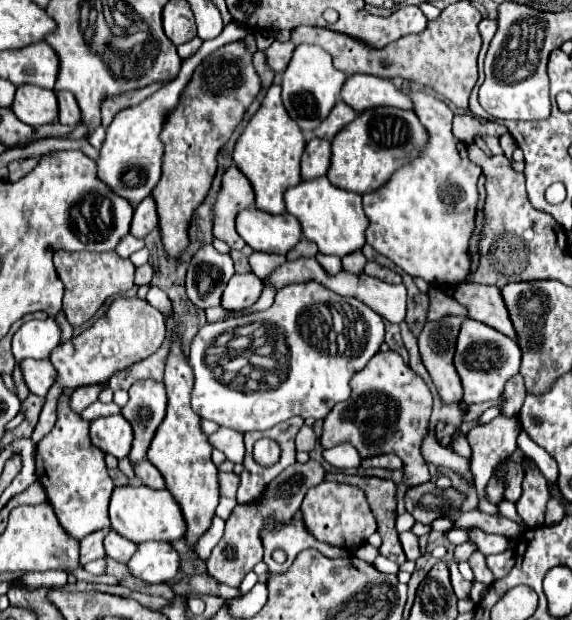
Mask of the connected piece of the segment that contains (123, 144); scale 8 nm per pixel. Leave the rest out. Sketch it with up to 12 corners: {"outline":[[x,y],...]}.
{"outline":[[227,24],[183,62],[175,82],[125,108],[97,162],[111,190],[141,202],[161,176],[167,114],[213,50],[249,34]]}

